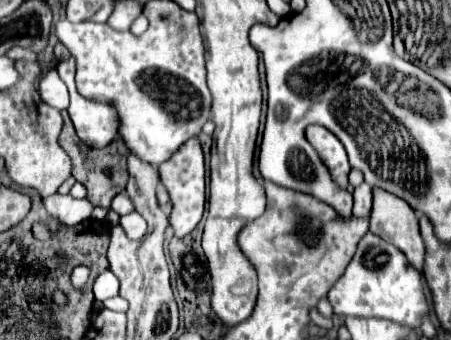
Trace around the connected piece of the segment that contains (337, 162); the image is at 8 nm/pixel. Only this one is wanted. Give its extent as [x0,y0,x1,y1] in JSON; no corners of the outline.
[306,126,350,190]

